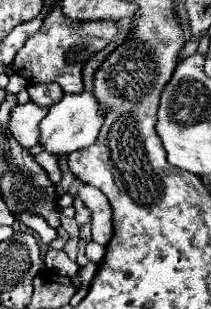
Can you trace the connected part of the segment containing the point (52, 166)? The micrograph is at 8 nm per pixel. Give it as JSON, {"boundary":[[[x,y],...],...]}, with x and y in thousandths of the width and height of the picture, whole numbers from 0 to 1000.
{"boundary":[[[204,489],[166,502],[166,518],[223,557],[246,592],[275,592],[275,586],[284,586],[284,540],[275,540],[275,508],[246,508],[237,495]]]}

